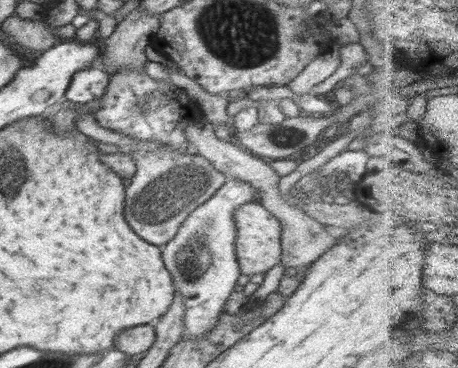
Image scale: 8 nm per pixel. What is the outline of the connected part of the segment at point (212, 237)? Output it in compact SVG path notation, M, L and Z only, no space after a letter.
M228 177L224 185L208 199L202 203L189 217L182 222L182 227L178 233L164 249L161 251L161 257L164 261L164 267L172 275L175 291L181 293L184 306L184 331L182 336L183 344L188 342L187 339L199 339L204 341L206 336L215 328L219 317L224 312L224 305L234 286L240 277L241 271L238 266L234 242L236 242L236 222L234 222L234 211L238 207L249 202L257 201L259 191L245 181Z

